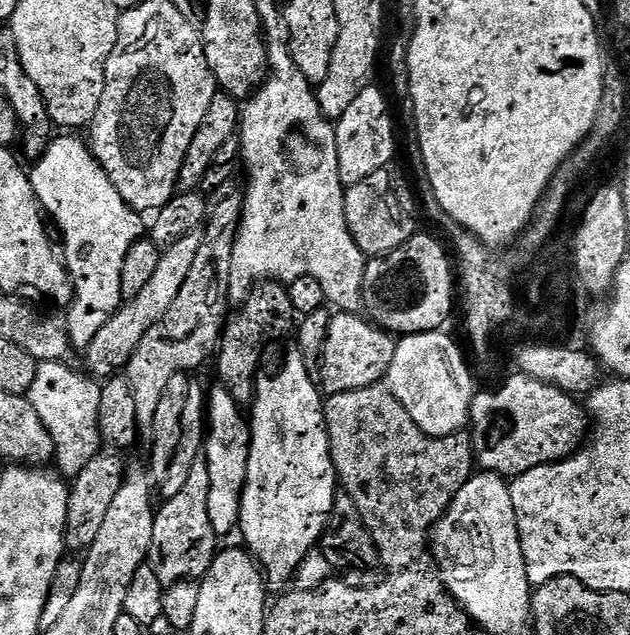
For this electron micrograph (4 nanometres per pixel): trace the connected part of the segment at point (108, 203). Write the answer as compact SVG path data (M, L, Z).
M60 135L56 142L45 148L36 165L30 169L32 191L43 212L52 216L54 224L60 228L60 237L64 240L62 260L72 282L72 299L66 309L66 326L68 328L68 344L73 350L87 350L90 339L106 327L106 323L119 311L122 304L122 263L126 261L126 251L135 241L141 240L146 225L140 222L141 214L132 209L122 199L122 195L114 187L114 183L106 175L106 171L92 156L87 144L79 141L76 135Z

